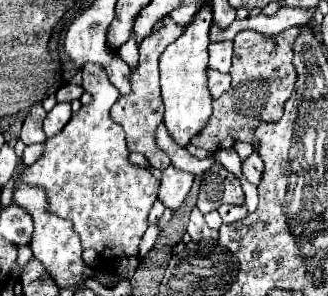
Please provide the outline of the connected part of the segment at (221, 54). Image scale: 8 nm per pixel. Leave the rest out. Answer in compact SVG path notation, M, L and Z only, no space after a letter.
M222 41L222 43L210 43L210 69L216 69L220 73L230 71L230 59L232 59L232 41Z

